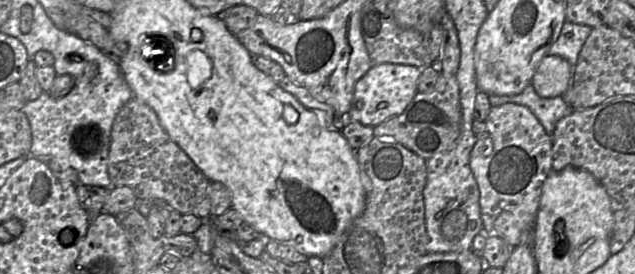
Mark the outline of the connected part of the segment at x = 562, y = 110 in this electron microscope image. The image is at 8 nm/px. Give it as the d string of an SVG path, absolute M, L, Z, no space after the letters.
M531 84L516 95L488 95L488 97L492 106L500 106L505 103L526 106L550 136L553 134L557 122L574 111L562 96L542 98Z

